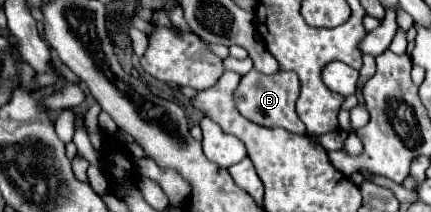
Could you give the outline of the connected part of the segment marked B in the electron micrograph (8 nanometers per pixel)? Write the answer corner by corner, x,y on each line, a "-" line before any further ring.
252,69
250,73
246,73
236,89
236,107
238,111
248,117
250,121
258,123
258,125
264,125
264,127
282,127
282,129
288,129
292,133
298,133
298,135
308,135
308,131
304,129
304,123
300,121
300,117
296,115
296,109
294,109
294,103
296,103
296,97
300,93
300,83
298,83
298,77
296,73
288,73
288,71
280,71
276,75
262,75
258,73
256,69

